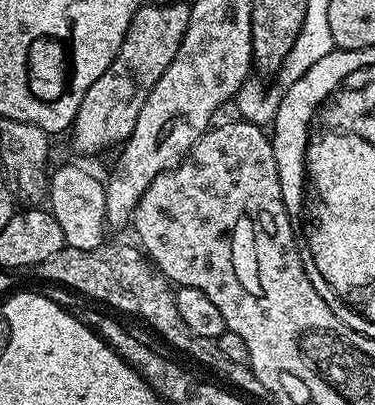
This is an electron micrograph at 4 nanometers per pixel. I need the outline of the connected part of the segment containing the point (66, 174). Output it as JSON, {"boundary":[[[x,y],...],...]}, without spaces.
{"boundary":[[[64,164],[51,173],[46,187],[46,204],[52,217],[62,226],[65,245],[79,250],[90,250],[105,243],[106,236],[106,194],[105,181],[80,164]]]}

